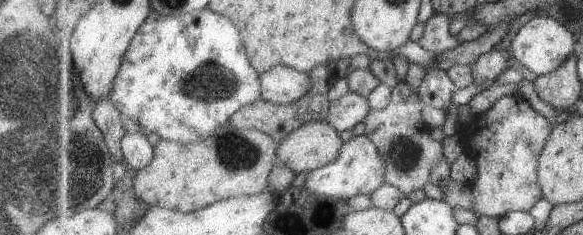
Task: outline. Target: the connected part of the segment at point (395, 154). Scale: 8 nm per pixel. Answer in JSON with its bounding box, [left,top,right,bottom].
[362,81,443,194]

